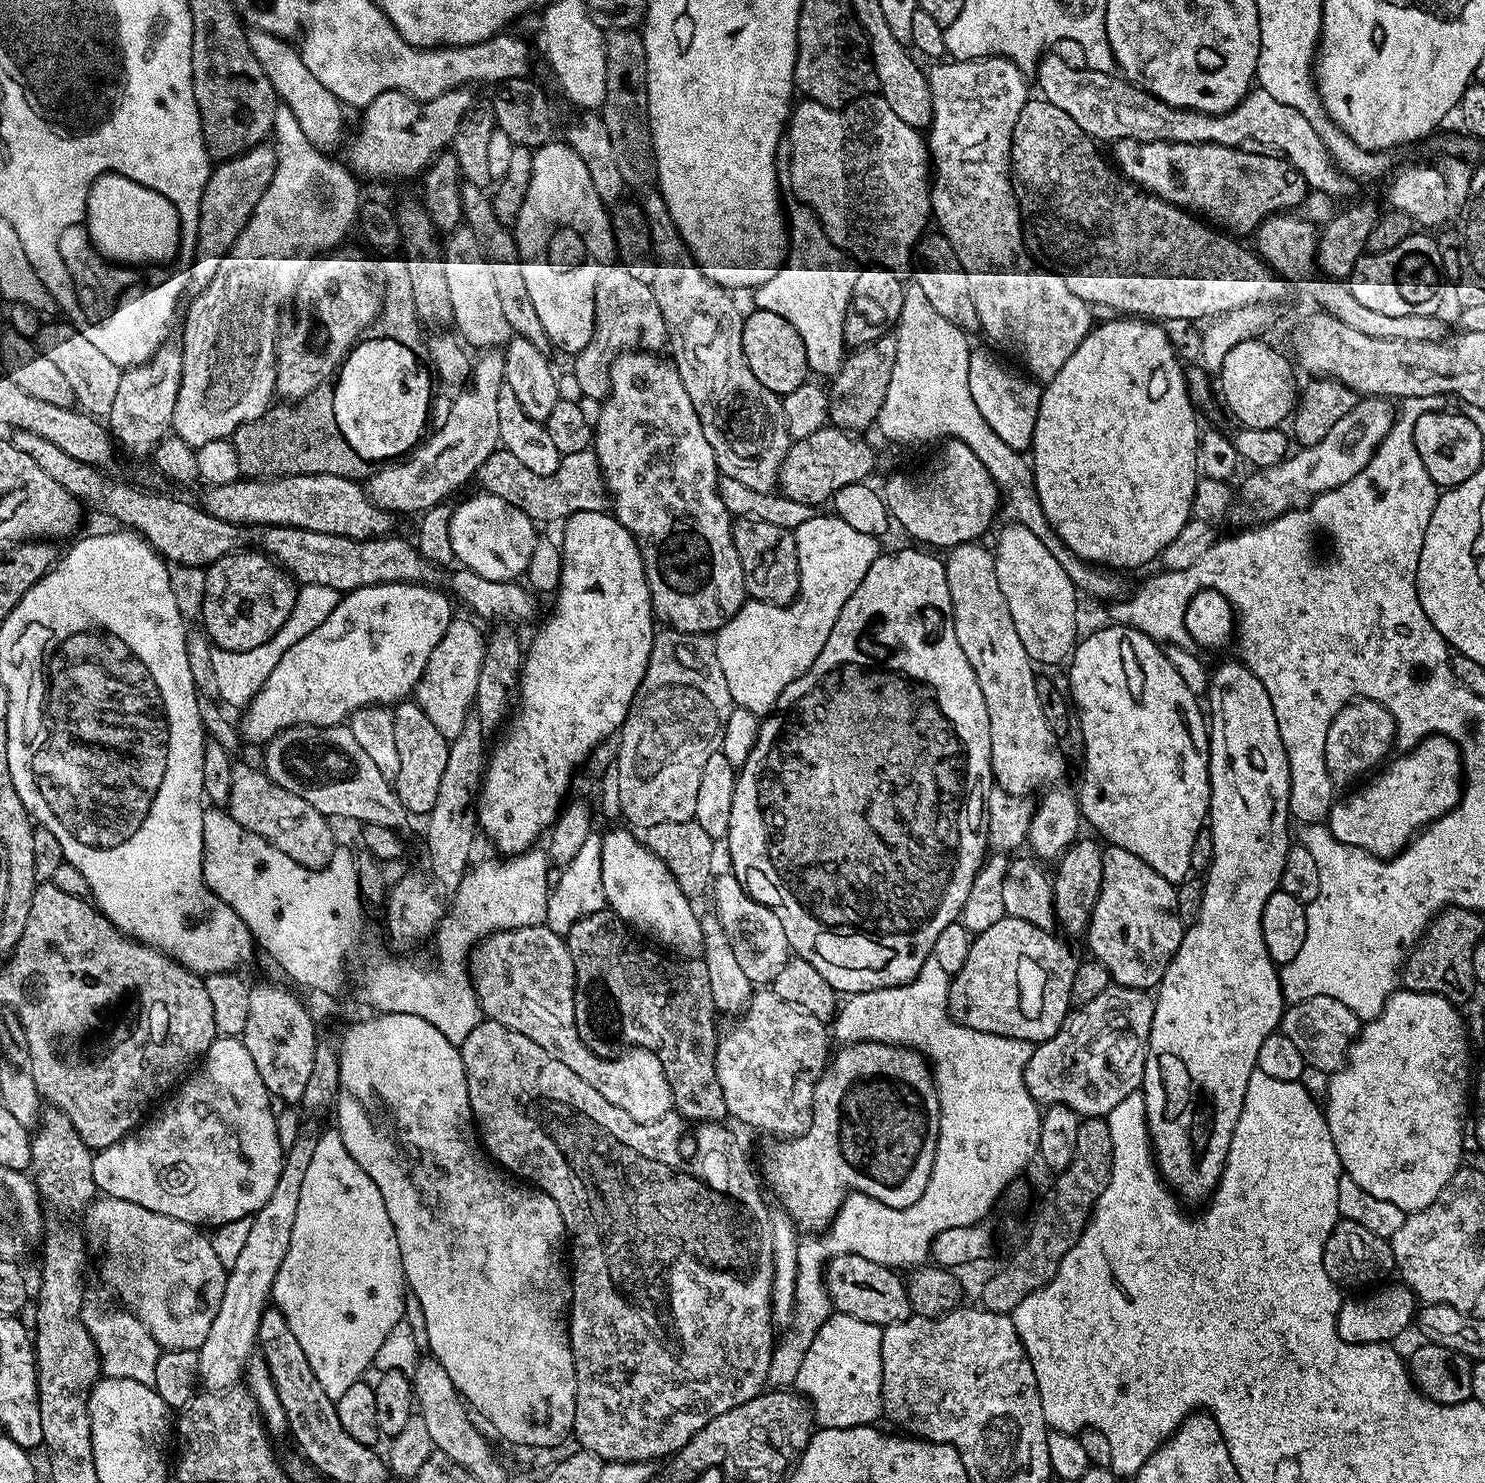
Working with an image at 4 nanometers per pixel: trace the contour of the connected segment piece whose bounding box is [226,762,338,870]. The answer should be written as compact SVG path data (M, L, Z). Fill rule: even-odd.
M233 763L226 811L232 815L234 822L238 822L238 826L266 838L266 842L282 850L282 854L313 870L323 868L338 847L338 841L332 837L332 828L328 825L331 824L329 817L305 799L276 785L259 767L256 769L248 764Z

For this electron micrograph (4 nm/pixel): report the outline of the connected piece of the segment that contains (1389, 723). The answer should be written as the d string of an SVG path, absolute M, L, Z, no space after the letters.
M1363 698L1348 701L1342 710L1338 710L1326 734L1324 761L1333 785L1348 784L1358 779L1363 772L1371 773L1371 768L1394 748L1395 739L1396 723L1386 706Z

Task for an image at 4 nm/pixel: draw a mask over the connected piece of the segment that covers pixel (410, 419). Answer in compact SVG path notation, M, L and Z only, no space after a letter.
M392 336L361 339L345 356L338 371L344 376L344 392L360 392L360 436L364 436L364 428L384 428L380 452L372 452L372 462L395 461L400 458L400 448L410 453L421 443L434 399L433 377L425 368L402 341Z

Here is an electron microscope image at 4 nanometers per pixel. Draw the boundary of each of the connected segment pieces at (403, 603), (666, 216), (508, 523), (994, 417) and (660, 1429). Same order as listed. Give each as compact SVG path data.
M375 584L347 593L341 599L340 604L334 606L330 618L326 618L326 622L322 622L322 626L318 626L318 630L310 630L310 634L306 634L306 638L294 642L294 646L290 646L290 650L286 650L286 654L282 654L282 658L278 658L278 666L274 666L274 670L270 670L270 674L263 677L264 688L257 690L256 697L249 702L248 709L244 712L244 721L238 724L243 739L247 743L249 740L252 744L264 746L285 728L300 725L312 725L320 728L334 727L343 725L359 708L369 708L372 704L395 706L407 701L415 693L416 684L426 670L426 662L430 662L430 654L434 654L434 646L438 646L438 642L442 642L442 634L446 634L446 626L450 626L450 622L454 619L453 601L443 591L440 593L435 592L436 590L435 587L426 584Z
M652 190L648 194L642 200L642 207L648 215L648 233L652 239L652 254L656 265L651 282L652 293L668 327L668 344L672 348L670 356L682 378L682 386L686 386L686 394L690 394L690 402L694 402L698 422L702 422L702 434L706 434L706 442L714 446L714 458L721 473L738 478L739 482L753 490L771 492L777 487L780 467L790 443L784 401L774 390L766 390L766 386L754 378L754 370L750 370L750 362L746 362L746 354L742 350L745 313L740 312L736 305L732 297L735 295L721 284L706 278L704 269L697 266L682 234L678 234L678 226L674 226L674 218L670 218L670 210L659 191Z
M479 495L453 507L449 528L455 559L482 578L519 581L530 566L530 554L534 554L537 525L518 506L510 506L497 496Z
M972 348L970 354L970 394L974 397L974 406L982 413L982 418L1015 452L1031 449L1034 438L1034 422L1038 422L1041 385L1015 367L1007 368L1000 360L988 356L984 348Z
M484 1018L481 1019L478 1026L474 1026L474 1030L470 1030L466 1042L462 1042L458 1047L460 1057L462 1058L462 1066L466 1072L466 1086L470 1094L472 1114L475 1123L478 1125L478 1132L482 1137L482 1144L486 1149L487 1155L501 1169L515 1174L521 1181L540 1188L546 1194L550 1194L550 1198L554 1198L554 1203L558 1205L558 1210L562 1210L564 1231L567 1239L570 1241L572 1303L570 1305L568 1337L572 1343L574 1374L576 1375L576 1409L574 1410L574 1422L572 1423L574 1440L576 1436L577 1442L580 1443L577 1445L583 1451L594 1454L599 1460L605 1462L638 1464L641 1462L657 1462L656 1460L660 1459L663 1461L665 1458L675 1456L678 1450L682 1450L682 1446L686 1446L686 1442L690 1442L690 1438L694 1434L698 1434L698 1430L702 1430L702 1426L706 1426L706 1422L718 1418L718 1414L726 1414L726 1410L734 1410L734 1406L742 1406L742 1402L750 1402L750 1398L754 1398L765 1391L768 1382L768 1371L770 1370L772 1349L774 1347L774 1340L772 1341L772 1328L774 1329L774 1321L772 1319L772 1283L774 1282L772 1219L770 1217L770 1208L764 1205L764 1200L760 1197L760 1186L756 1182L756 1176L752 1173L751 1166L748 1165L748 1156L744 1153L744 1148L740 1145L739 1138L730 1129L723 1128L725 1126L723 1123L700 1124L698 1128L700 1133L696 1136L696 1149L693 1150L692 1157L689 1160L684 1160L683 1154L680 1153L681 1121L679 1119L676 1119L676 1121L672 1120L673 1118L665 1118L663 1120L655 1120L652 1124L643 1124L634 1118L630 1118L618 1106L606 1102L606 1098L602 1098L602 1094L598 1094L598 1090L594 1090L594 1086L590 1086L590 1082L582 1082L582 1078L578 1078L578 1074L574 1074L574 1070L570 1070L570 1066L565 1066L563 1062L558 1062L558 1058L546 1054L546 1050L542 1050L542 1046L538 1046L538 1042L530 1042L530 1038L526 1038L526 1034L518 1034L518 1030L510 1030L506 1026L502 1026L502 1022L494 1022L493 1020Z

